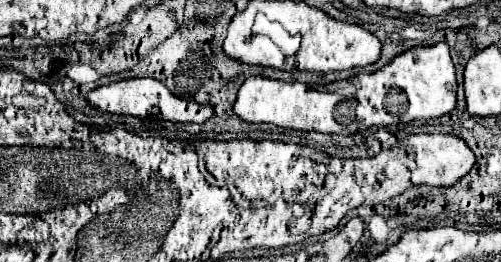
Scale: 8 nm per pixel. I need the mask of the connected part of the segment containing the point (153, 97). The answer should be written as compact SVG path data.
M129 78L129 80L113 82L113 84L107 84L107 86L99 86L87 96L87 100L89 100L91 106L95 106L99 110L105 110L105 112L111 112L111 114L131 114L131 116L139 116L139 118L149 116L151 108L157 108L161 118L171 120L171 122L203 124L203 122L213 118L213 106L177 98L165 84L161 84L153 78Z

